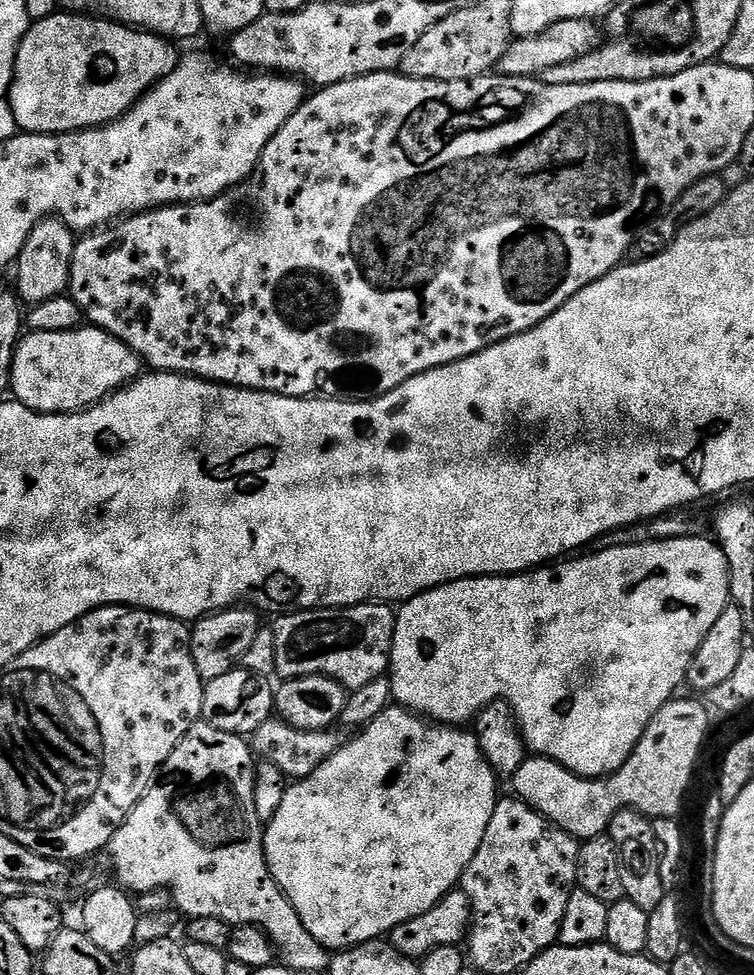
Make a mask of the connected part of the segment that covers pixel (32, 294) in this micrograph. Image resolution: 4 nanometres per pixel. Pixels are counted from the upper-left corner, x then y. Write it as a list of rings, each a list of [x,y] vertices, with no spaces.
[[[49,218],[34,226],[30,238],[26,238],[26,246],[22,246],[20,257],[16,259],[14,265],[16,271],[14,292],[25,305],[50,302],[50,298],[58,298],[68,292],[77,239],[77,233],[55,218]]]

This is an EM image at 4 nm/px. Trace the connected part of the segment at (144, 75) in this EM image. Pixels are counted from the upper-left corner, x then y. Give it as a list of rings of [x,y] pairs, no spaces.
[[[57,14],[45,20],[35,21],[20,43],[16,55],[16,70],[12,74],[12,91],[8,94],[17,129],[25,133],[38,132],[42,136],[57,136],[59,132],[83,132],[86,128],[101,128],[103,124],[111,124],[120,116],[125,116],[140,101],[145,92],[149,92],[158,81],[163,80],[176,69],[178,52],[175,52],[171,46],[173,47],[165,37],[157,36],[154,32],[145,32],[139,28],[130,28],[127,24],[114,24],[111,20],[101,20],[83,14]]]

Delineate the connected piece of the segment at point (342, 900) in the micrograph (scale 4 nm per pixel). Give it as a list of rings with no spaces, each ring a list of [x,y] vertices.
[[[393,706],[378,714],[378,718],[374,718],[374,722],[367,724],[359,734],[353,735],[356,737],[349,744],[348,741],[341,743],[339,750],[326,758],[326,762],[322,762],[314,774],[305,780],[289,783],[282,806],[278,806],[278,814],[274,814],[272,821],[264,828],[264,857],[274,882],[278,882],[298,918],[302,918],[302,926],[306,926],[306,930],[318,938],[323,948],[343,950],[379,941],[402,926],[402,922],[410,922],[410,918],[418,918],[418,914],[426,914],[426,910],[438,906],[440,899],[459,885],[466,866],[470,866],[474,854],[478,854],[478,846],[482,846],[482,838],[486,838],[486,826],[490,826],[490,818],[494,818],[498,799],[498,777],[490,762],[486,762],[475,735],[464,731],[468,730],[429,722],[407,708]]]

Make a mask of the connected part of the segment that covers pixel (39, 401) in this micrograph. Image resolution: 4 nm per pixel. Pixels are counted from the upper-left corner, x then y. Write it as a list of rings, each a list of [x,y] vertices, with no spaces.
[[[91,326],[70,332],[29,331],[16,345],[10,392],[35,412],[80,412],[141,375],[142,361],[118,338]]]

